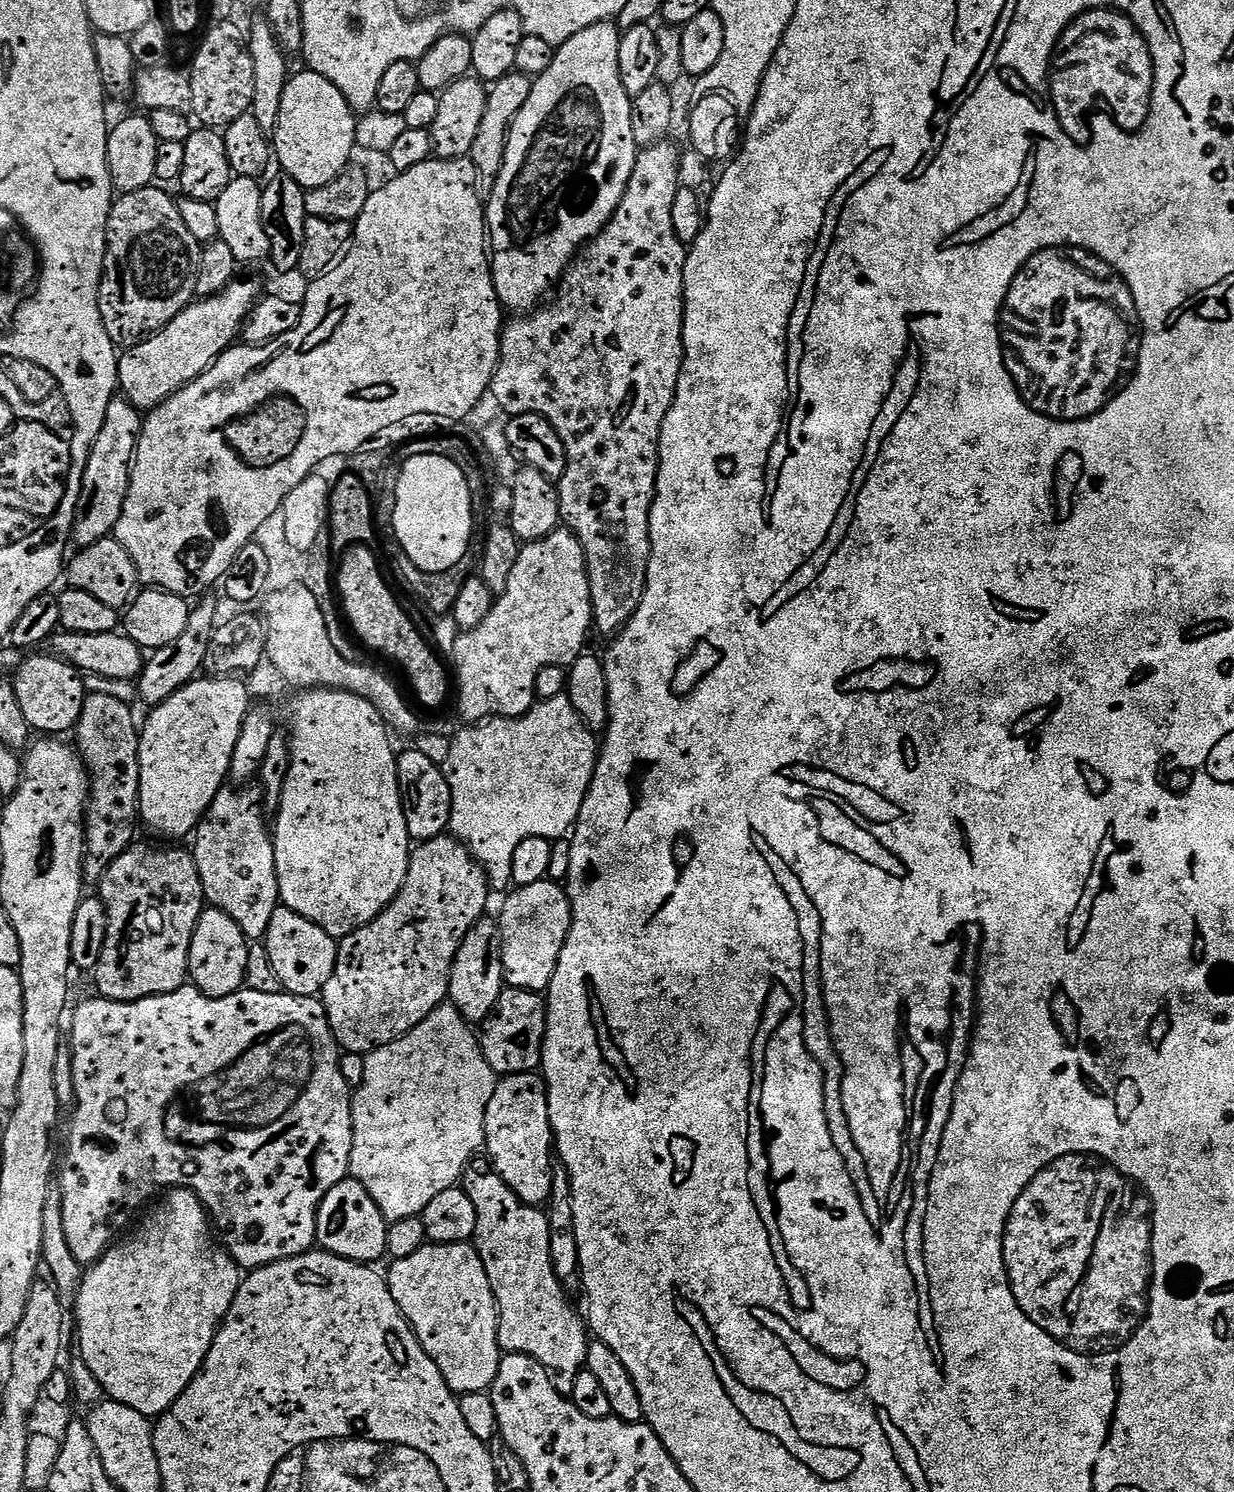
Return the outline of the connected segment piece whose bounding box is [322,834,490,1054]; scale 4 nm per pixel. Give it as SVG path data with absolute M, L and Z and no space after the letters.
M445 834L433 840L426 840L417 843L413 847L410 866L406 870L406 882L402 882L402 890L398 890L396 897L384 907L382 914L378 914L378 918L374 918L366 926L362 926L356 932L343 937L339 941L336 950L334 974L330 978L330 982L326 982L322 999L332 1032L336 1035L336 1042L345 1053L360 1052L359 1054L367 1054L376 1048L381 1048L398 1038L402 1038L410 1030L414 1030L414 1026L418 1026L418 1022L425 1020L437 1006L448 1000L450 974L456 961L456 955L466 938L466 934L470 934L472 927L480 920L485 919L487 912L484 911L488 908L488 894L490 895L489 879L484 870L484 865L480 864L472 856L472 852L468 849L467 845L457 840L452 834Z

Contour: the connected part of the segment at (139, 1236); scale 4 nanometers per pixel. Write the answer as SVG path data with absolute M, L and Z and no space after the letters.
M174 1188L163 1196L164 1201L129 1240L113 1243L83 1273L74 1299L80 1356L89 1374L100 1383L107 1399L149 1418L159 1418L170 1411L198 1375L242 1279L240 1265L218 1243L213 1221L198 1194L191 1188Z

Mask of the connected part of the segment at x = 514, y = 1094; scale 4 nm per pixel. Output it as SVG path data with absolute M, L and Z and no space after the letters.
M519 1072L497 1079L494 1098L486 1106L484 1148L496 1173L524 1204L544 1206L552 1197L554 1137L550 1126L548 1088L543 1075Z

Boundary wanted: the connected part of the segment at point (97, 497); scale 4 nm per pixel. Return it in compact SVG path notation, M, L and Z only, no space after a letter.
M113 395L110 406L106 406L102 430L98 430L98 438L94 438L92 443L82 478L76 520L72 523L72 540L77 549L99 540L107 540L115 533L130 486L132 459L136 456L136 441L140 438L141 423L141 409L133 406L124 395Z

